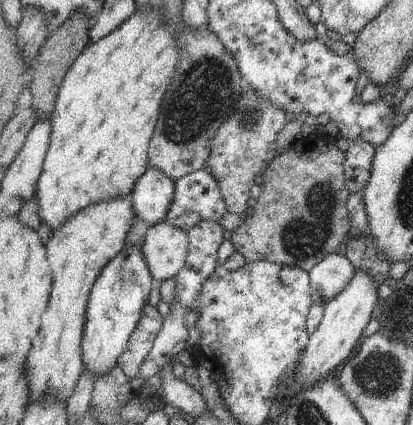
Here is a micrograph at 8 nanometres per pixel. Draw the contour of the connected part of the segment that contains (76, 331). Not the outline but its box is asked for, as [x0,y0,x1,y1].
[23,194,136,406]

